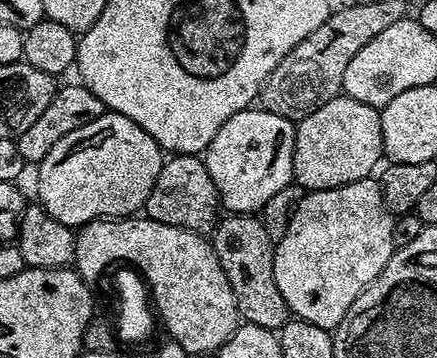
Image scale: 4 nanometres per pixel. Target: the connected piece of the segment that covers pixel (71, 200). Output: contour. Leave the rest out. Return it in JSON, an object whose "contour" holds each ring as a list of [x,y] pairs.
{"contour":[[[117,112],[104,115],[78,126],[74,134],[66,134],[38,166],[36,192],[40,207],[58,222],[73,230],[91,220],[128,218],[147,205],[150,190],[158,182],[165,153],[160,144],[130,118]]]}

